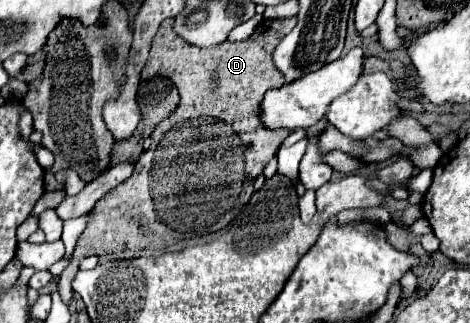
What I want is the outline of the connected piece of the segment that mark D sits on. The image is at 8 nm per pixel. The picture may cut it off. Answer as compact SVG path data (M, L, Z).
M170 18L162 22L152 40L148 62L142 68L142 78L170 78L180 92L180 104L166 120L162 120L162 124L154 128L152 144L146 152L142 152L142 156L134 164L134 174L126 182L110 190L88 214L88 224L78 238L70 264L64 268L58 280L58 288L64 302L70 302L70 298L74 296L70 284L76 276L80 260L84 260L86 256L104 256L122 250L144 248L162 250L180 240L218 232L236 218L236 214L242 210L242 206L250 200L254 192L254 180L262 174L264 166L276 156L282 140L288 136L286 128L270 130L262 124L260 102L268 90L280 88L284 84L282 74L272 64L272 50L276 48L278 40L286 36L290 28L294 28L294 24L296 18L262 20L252 34L254 38L242 42L226 40L220 46L198 48L188 46L178 38L178 34L172 30Z

